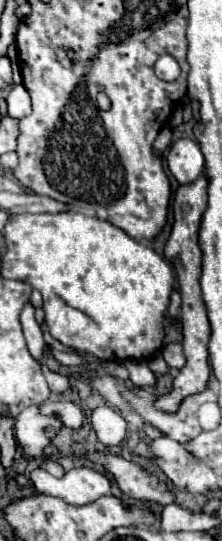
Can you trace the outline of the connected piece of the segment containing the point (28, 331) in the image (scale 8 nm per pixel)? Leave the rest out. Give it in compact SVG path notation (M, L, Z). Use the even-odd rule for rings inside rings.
M26 303L22 313L20 313L20 323L22 323L22 331L24 331L24 337L26 337L26 343L28 343L28 351L34 359L40 359L44 355L44 337L42 337L42 331L40 331L40 325L36 323L34 319L34 307L32 303Z

